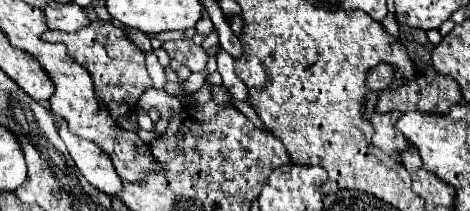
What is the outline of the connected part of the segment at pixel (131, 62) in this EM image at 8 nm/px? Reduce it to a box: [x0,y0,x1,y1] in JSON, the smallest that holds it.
[41,20,153,118]

